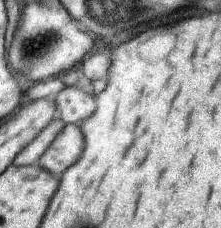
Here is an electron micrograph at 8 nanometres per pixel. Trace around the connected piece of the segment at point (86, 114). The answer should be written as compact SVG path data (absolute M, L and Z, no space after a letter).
M65 87L53 98L61 111L59 117L63 118L66 124L81 127L83 122L91 118L97 111L95 96L84 93L75 87Z

